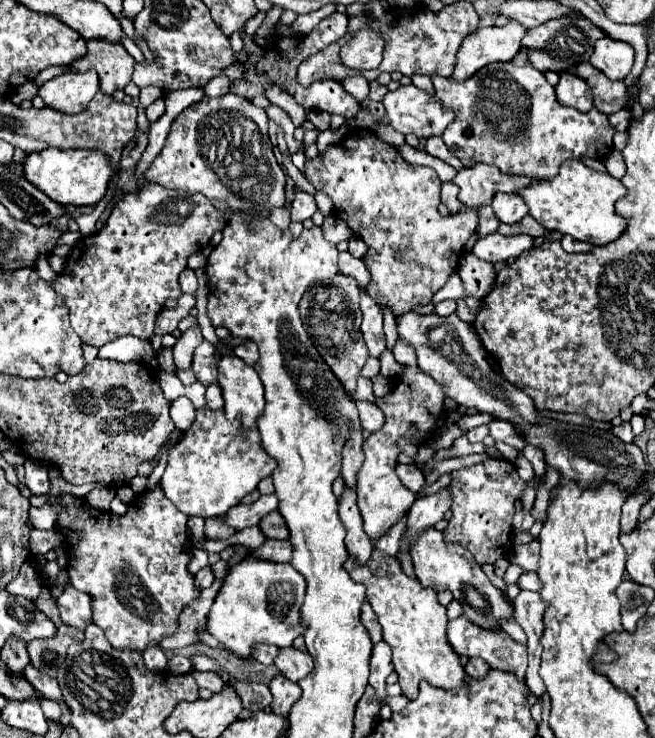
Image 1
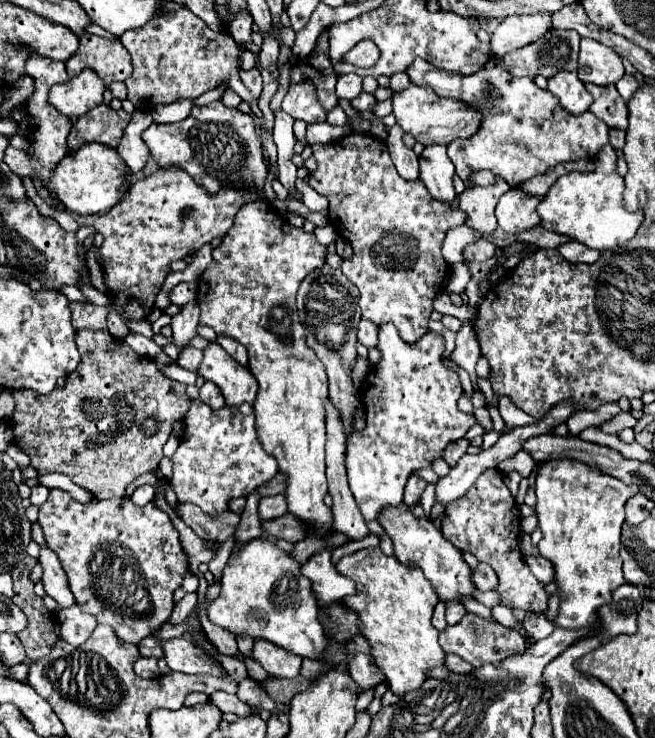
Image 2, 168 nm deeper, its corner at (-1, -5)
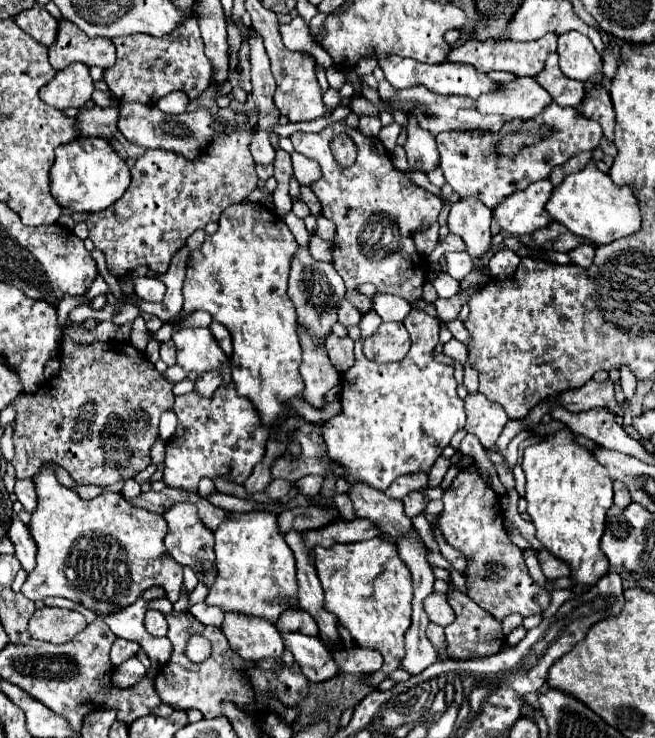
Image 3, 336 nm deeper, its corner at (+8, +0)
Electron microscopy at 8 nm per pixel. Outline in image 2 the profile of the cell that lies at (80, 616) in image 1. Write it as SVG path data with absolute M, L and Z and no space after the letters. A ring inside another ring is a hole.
M42 546L42 552L40 552L40 564L44 568L44 574L42 574L42 580L44 580L44 588L46 588L46 594L52 596L58 604L58 610L64 610L66 606L74 606L76 600L74 600L74 594L68 586L68 578L66 578L66 572L62 570L62 564L58 560L58 556Z

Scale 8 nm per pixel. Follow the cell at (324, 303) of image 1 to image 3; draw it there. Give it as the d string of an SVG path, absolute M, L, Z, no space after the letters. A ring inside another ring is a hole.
M299 247L291 259L289 271L289 299L297 309L297 321L315 337L325 339L331 333L331 325L337 321L337 301L345 297L345 283L331 263L323 263L311 257L307 247Z

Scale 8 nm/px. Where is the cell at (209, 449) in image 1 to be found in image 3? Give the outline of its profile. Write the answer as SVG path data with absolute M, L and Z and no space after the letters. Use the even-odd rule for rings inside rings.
M223 383L213 393L213 397L203 397L195 391L179 395L179 397L175 397L173 411L179 419L179 425L177 425L175 435L167 443L167 455L165 455L165 461L163 461L163 465L165 465L163 481L165 481L167 487L185 489L189 493L195 493L199 479L203 479L203 477L213 479L213 477L219 477L219 475L233 481L233 483L243 483L249 477L249 473L253 471L255 463L261 461L261 457L265 453L267 435L269 435L267 427L261 423L259 411L253 407L253 403L247 397L237 395L233 383L227 383L227 385Z

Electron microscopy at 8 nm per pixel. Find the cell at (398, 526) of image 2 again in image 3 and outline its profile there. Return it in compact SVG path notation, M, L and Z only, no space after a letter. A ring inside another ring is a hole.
M357 483L349 487L347 495L353 501L355 515L379 525L389 541L395 541L397 533L409 533L413 529L411 519L403 513L403 503L387 497L383 491Z

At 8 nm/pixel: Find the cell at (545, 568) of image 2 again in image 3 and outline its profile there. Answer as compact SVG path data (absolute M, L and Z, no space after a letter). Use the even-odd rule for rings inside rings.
M547 549L539 551L539 563L541 563L541 569L543 569L547 579L559 579L559 577L569 577L571 575L569 565L565 561L557 559L555 555L551 555Z

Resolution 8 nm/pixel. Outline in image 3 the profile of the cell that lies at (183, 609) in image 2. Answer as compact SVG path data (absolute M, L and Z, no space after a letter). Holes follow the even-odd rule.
M147 611L145 613L145 629L153 637L165 637L165 615L161 611Z

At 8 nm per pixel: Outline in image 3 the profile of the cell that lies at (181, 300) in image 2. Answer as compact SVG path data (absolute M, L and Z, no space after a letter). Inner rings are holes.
M141 277L133 279L135 283L135 295L143 301L163 301L165 297L165 285L155 277Z

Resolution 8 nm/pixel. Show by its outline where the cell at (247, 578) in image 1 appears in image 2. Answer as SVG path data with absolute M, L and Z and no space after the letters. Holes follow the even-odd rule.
M256 538L238 554L230 556L222 572L222 592L210 604L208 620L230 630L234 636L246 634L254 640L268 640L298 656L320 658L326 648L326 638L310 586L312 582L302 576L298 562L286 558L286 552L270 540Z

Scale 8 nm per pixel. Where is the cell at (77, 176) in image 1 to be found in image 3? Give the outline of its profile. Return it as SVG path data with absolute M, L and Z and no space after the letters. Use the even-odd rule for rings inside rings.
M77 137L55 151L55 163L51 167L51 195L61 207L69 205L69 209L85 213L103 211L127 191L129 183L131 173L127 163L105 137Z

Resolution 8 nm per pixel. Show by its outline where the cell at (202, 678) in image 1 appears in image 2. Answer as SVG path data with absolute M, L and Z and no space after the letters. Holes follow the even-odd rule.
M218 690L218 692L214 692L214 694L210 696L210 702L212 702L214 706L218 706L222 712L232 712L232 714L236 714L236 716L240 716L240 718L252 714L252 710L250 710L244 702L240 702L240 698L238 698L236 694L228 694L228 692Z

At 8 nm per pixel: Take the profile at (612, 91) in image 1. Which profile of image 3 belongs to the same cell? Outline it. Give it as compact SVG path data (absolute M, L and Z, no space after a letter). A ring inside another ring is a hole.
M593 87L583 99L583 115L587 119L595 119L603 127L603 135L613 141L613 127L615 127L615 111L609 93L605 87Z

